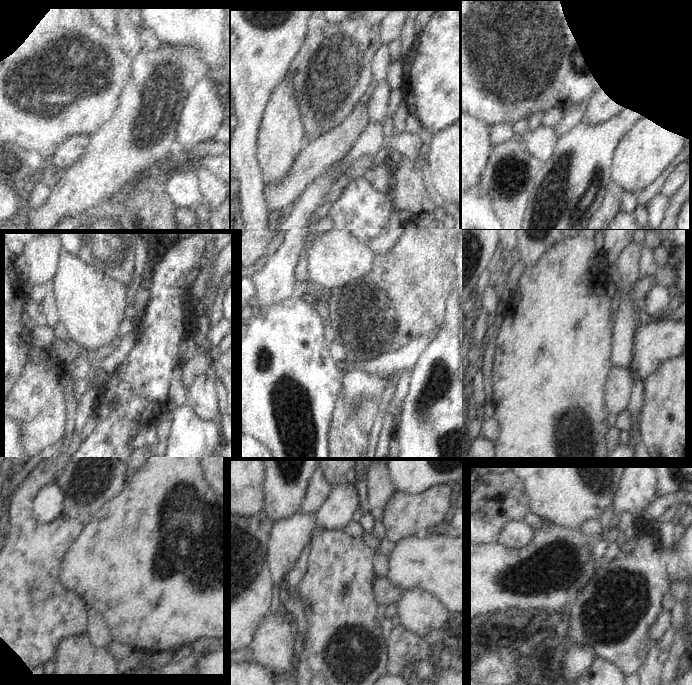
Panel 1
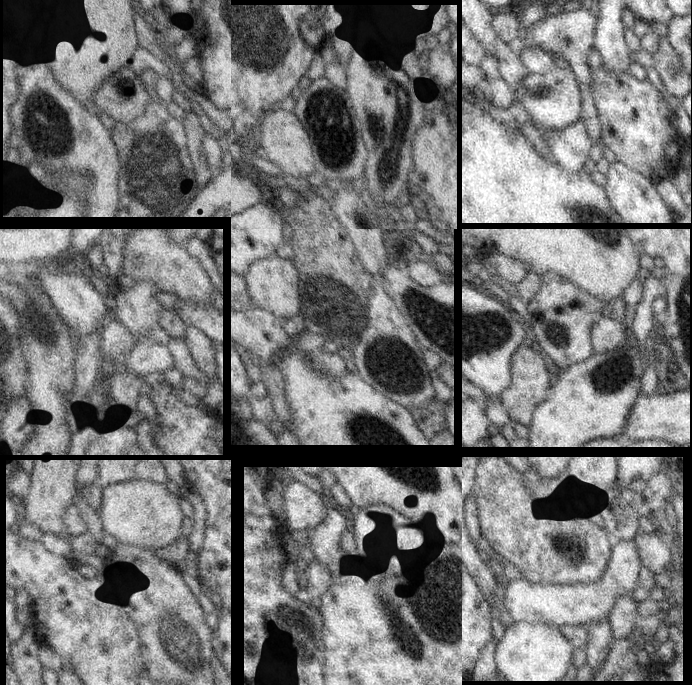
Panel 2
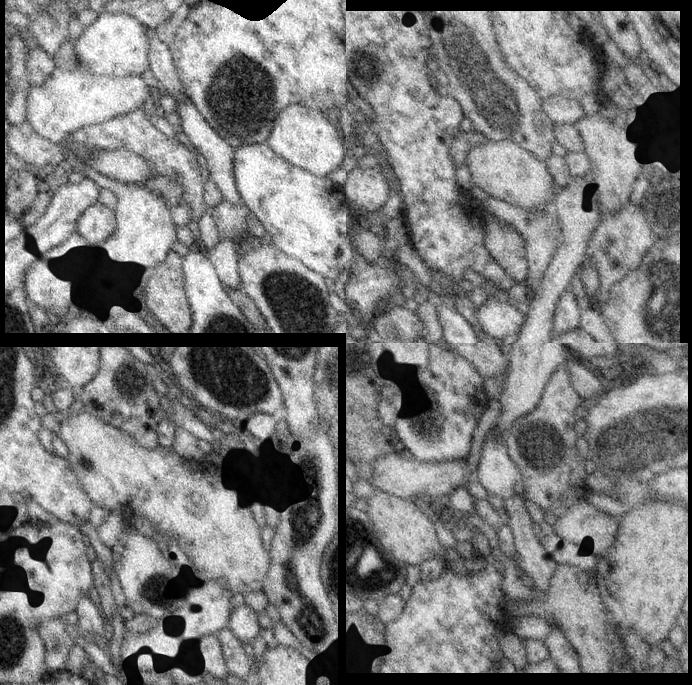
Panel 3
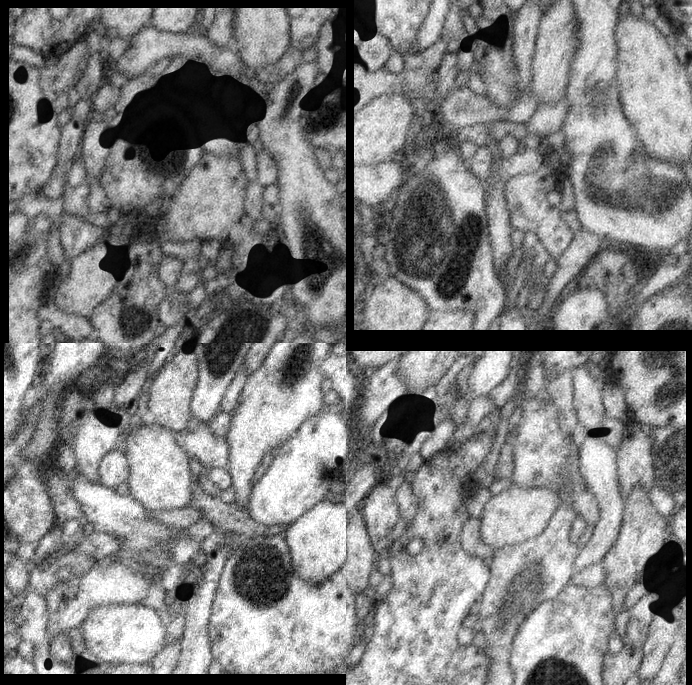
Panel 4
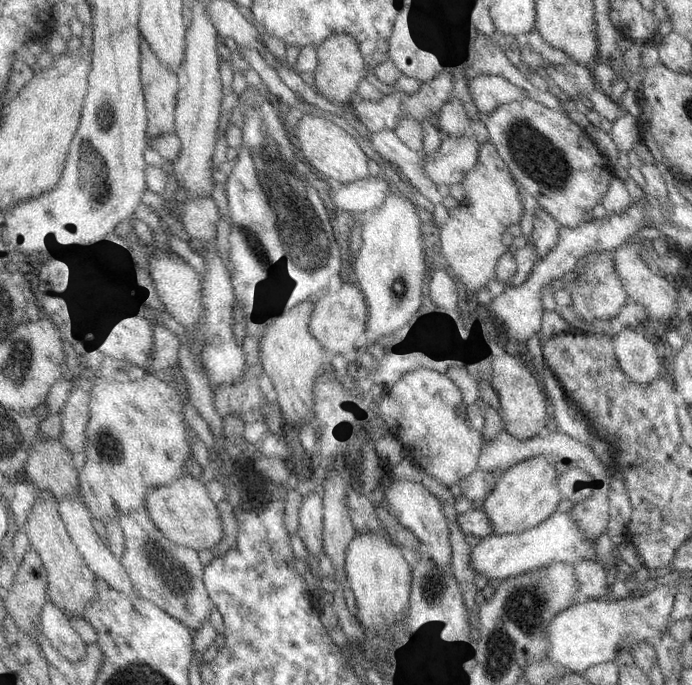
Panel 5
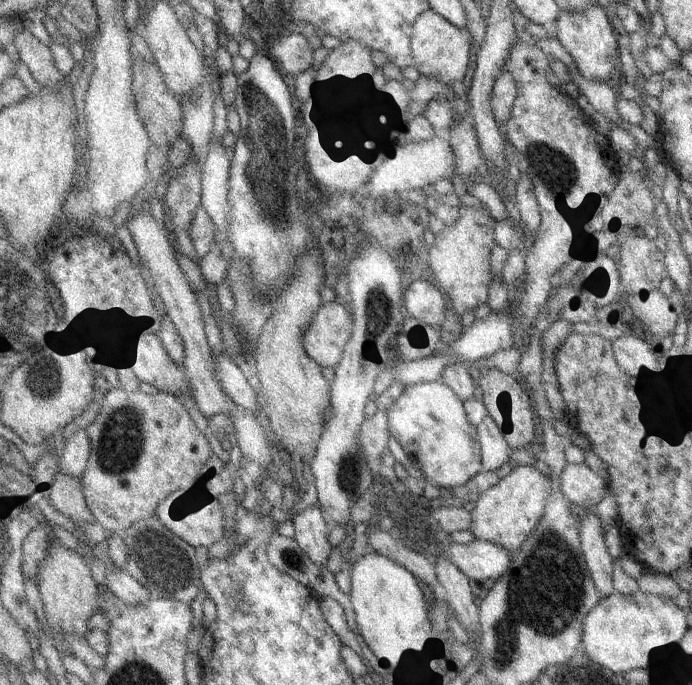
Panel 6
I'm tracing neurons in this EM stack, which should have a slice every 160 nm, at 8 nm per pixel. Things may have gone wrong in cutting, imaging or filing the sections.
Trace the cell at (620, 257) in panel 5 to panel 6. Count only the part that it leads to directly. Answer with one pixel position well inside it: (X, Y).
(657, 312)

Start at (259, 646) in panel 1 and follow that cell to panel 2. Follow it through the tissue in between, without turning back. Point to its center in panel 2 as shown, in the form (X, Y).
(586, 604)

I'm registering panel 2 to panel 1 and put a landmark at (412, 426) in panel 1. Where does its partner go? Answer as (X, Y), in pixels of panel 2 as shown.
(440, 342)

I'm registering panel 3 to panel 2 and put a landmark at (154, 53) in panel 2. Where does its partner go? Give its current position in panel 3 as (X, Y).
(576, 582)

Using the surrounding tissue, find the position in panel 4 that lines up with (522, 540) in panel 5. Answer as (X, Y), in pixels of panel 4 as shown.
(166, 529)

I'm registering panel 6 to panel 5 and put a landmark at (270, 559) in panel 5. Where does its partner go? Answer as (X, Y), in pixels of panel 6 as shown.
(263, 549)

